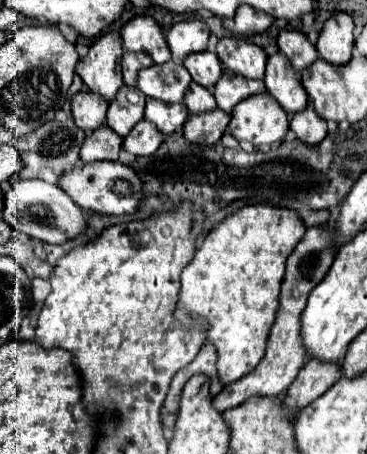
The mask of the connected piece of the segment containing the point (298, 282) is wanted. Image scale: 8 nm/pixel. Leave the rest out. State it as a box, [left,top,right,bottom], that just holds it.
[212,226,336,412]

